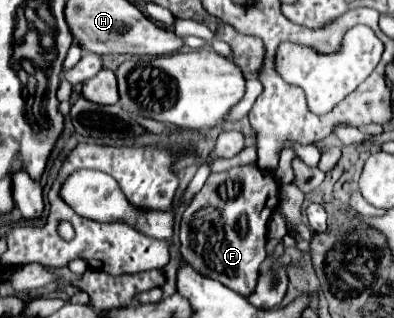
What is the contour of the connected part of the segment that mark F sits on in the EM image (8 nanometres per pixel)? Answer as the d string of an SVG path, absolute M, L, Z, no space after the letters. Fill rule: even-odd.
M256 163L232 167L224 173L212 173L184 211L180 225L182 257L188 259L188 265L196 271L210 271L208 275L212 279L218 279L232 291L248 297L256 287L260 263L266 259L266 231L270 215L278 207L278 193L280 187L276 179L262 173ZM224 195L230 195L228 207L222 207Z

